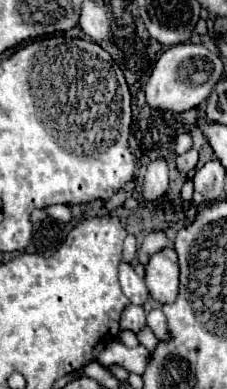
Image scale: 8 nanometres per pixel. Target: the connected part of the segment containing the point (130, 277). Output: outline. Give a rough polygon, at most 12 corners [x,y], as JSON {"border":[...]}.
{"border":[[131,263],[119,265],[119,285],[135,305],[147,301],[145,281]]}

